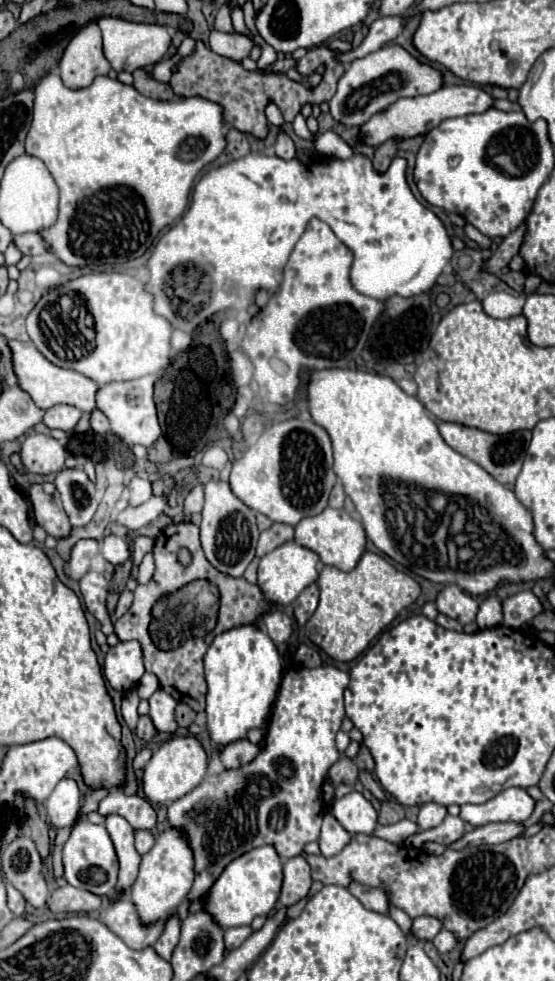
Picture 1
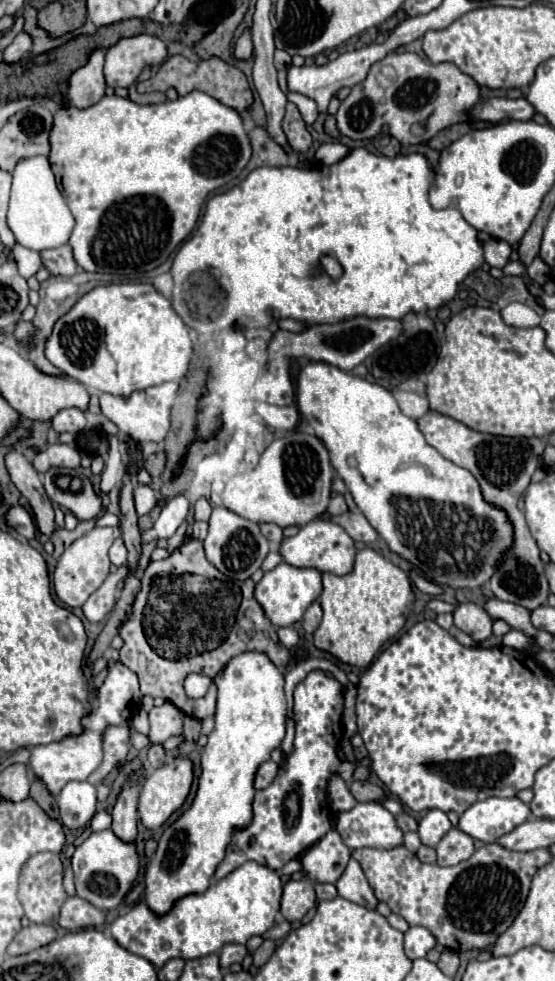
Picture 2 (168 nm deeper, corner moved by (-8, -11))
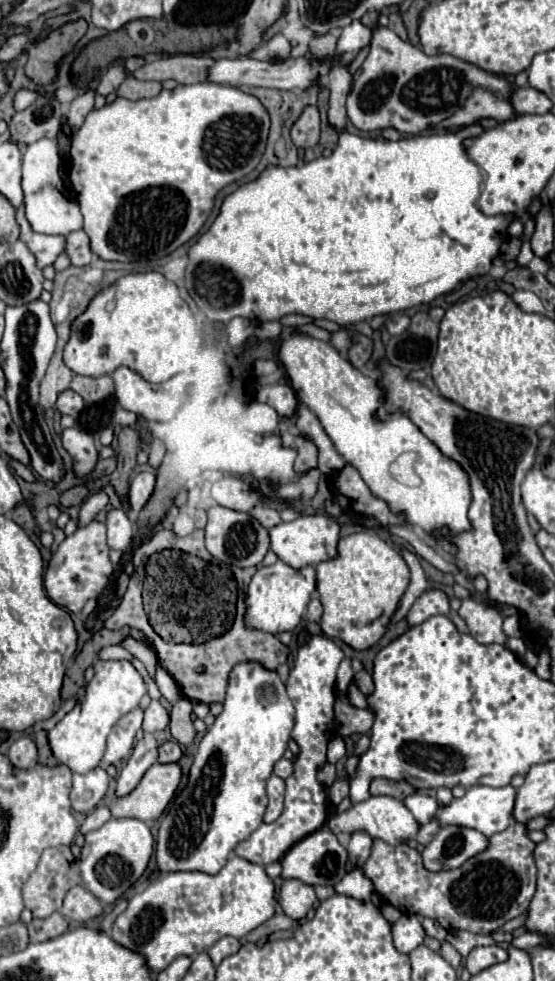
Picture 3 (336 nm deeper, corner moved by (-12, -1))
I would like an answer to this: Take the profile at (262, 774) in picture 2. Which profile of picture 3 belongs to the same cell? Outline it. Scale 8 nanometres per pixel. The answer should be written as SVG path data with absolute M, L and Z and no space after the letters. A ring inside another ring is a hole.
M280 759L280 761L274 765L274 775L282 777L282 779L288 779L292 773L294 773L294 765L292 765L292 761L288 761L288 759Z

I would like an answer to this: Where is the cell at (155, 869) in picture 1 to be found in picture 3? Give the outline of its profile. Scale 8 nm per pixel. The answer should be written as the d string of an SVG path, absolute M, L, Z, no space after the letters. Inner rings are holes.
M236 665L230 677L226 701L222 713L214 725L202 737L194 763L190 767L186 787L174 797L166 817L160 823L156 839L156 863L160 871L204 871L218 873L236 845L250 837L250 833L262 823L268 797L266 781L272 775L274 763L282 759L288 749L290 731L294 727L294 705L286 695L286 687L278 673L268 673L260 665Z

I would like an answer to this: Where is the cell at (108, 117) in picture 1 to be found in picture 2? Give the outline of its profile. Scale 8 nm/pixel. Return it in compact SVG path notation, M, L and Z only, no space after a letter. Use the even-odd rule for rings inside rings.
M192 91L160 105L138 105L128 97L104 95L86 109L58 107L50 131L48 161L57 187L76 219L68 241L76 265L88 273L118 275L156 269L192 233L208 193L236 179L246 167L250 153L240 113L202 91Z

